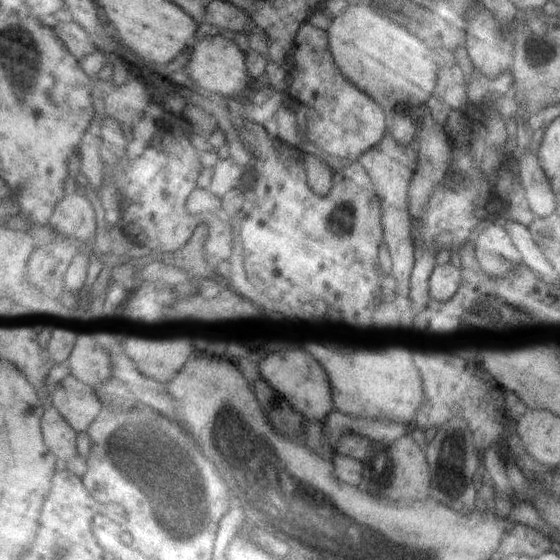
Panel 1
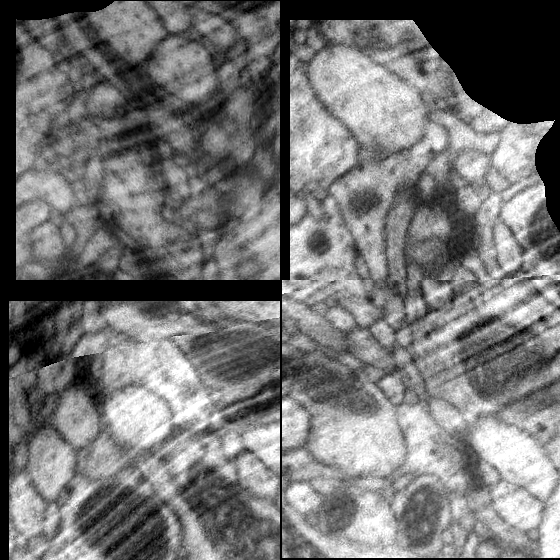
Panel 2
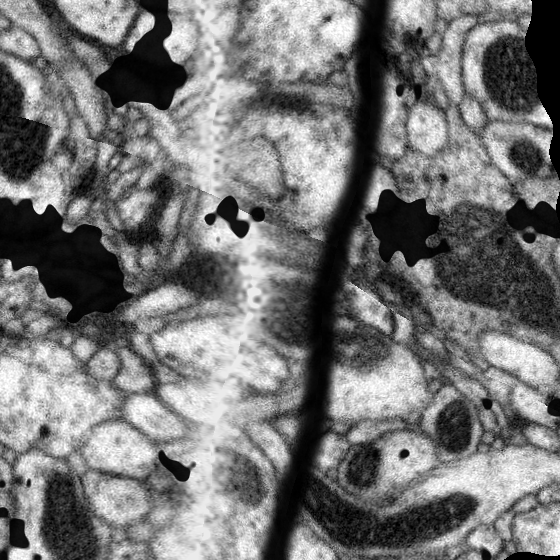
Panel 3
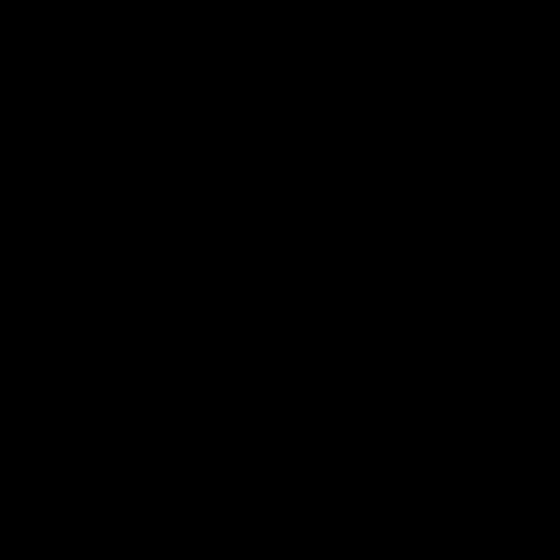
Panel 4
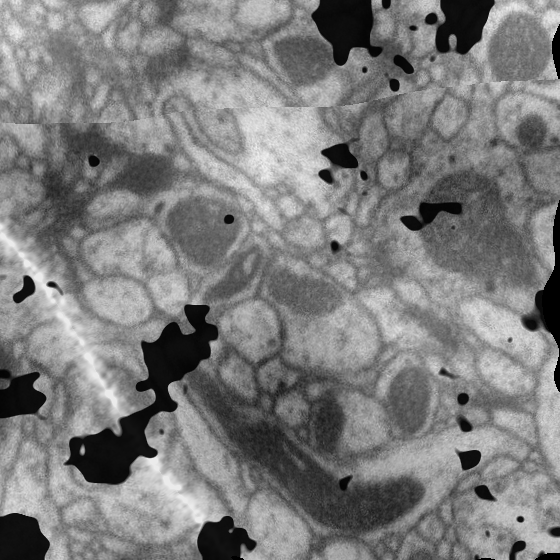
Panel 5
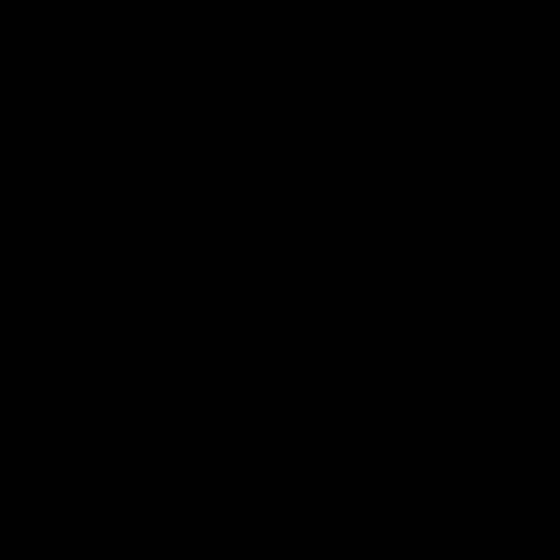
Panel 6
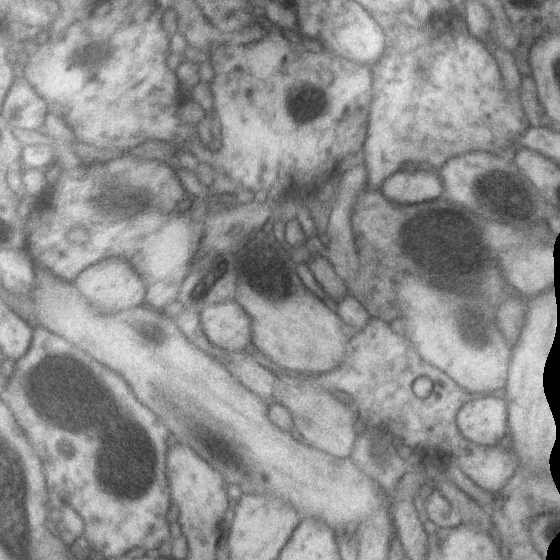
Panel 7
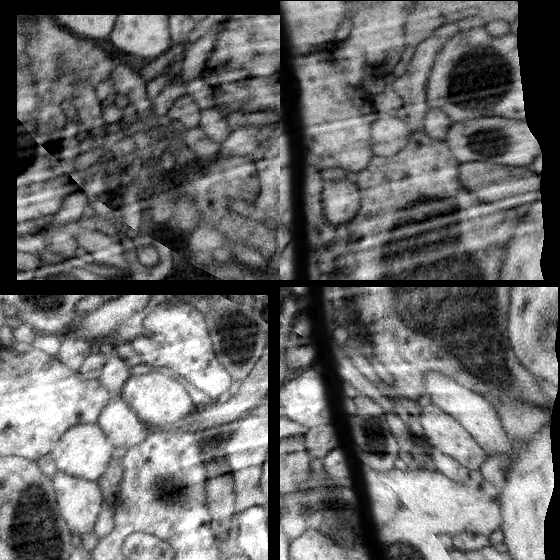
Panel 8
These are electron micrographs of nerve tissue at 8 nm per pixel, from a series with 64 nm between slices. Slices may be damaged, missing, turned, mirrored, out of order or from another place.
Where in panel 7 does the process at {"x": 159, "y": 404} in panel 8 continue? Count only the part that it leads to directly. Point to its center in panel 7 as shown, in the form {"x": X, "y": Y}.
{"x": 107, "y": 281}

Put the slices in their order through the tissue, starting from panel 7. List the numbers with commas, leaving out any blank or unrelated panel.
7, 1, 2, 5, 3, 8

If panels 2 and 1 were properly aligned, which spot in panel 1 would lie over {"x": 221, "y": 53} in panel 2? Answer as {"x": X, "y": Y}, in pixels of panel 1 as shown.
{"x": 245, "y": 43}

